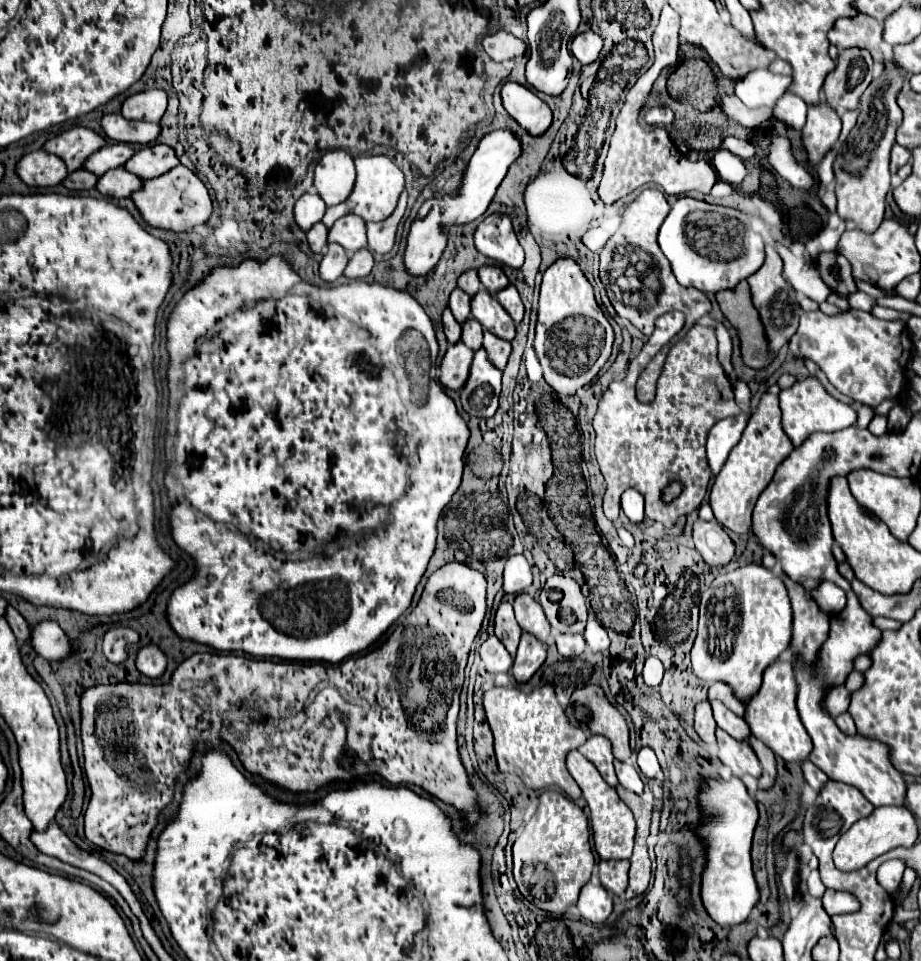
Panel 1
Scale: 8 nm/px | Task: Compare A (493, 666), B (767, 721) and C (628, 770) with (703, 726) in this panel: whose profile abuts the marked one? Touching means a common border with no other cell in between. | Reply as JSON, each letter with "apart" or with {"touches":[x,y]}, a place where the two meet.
{"A":"apart","B":"apart","C":"apart"}

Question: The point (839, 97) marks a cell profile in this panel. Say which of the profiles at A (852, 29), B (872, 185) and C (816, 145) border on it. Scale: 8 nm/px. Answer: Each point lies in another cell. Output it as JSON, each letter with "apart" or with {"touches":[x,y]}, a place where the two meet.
{"A":{"touches":[850,47]},"B":{"touches":[863,92]},"C":{"touches":[830,105]}}

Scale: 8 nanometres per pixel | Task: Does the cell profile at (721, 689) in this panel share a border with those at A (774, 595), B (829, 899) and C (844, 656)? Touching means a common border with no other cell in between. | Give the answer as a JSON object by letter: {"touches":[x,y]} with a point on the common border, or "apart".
{"A":{"touches":[731,690]},"B":"apart","C":"apart"}

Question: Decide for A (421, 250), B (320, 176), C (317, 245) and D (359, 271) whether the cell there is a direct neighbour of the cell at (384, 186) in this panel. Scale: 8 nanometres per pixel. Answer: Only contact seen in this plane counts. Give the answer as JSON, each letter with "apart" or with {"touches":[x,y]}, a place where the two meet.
{"A":"apart","B":{"touches":[353,184]},"C":{"touches":[324,225]},"D":"apart"}

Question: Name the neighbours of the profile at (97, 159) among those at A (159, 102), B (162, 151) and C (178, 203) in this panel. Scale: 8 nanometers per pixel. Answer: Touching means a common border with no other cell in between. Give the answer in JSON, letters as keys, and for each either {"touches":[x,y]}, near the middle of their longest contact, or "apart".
{"A":"apart","B":{"touches":[129,157]},"C":"apart"}

